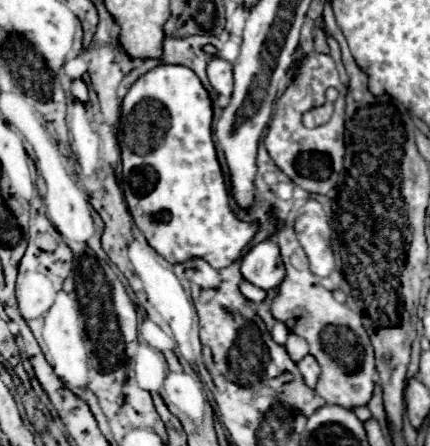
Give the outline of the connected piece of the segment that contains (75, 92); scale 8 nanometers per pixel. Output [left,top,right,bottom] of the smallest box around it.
[72,79,88,103]

